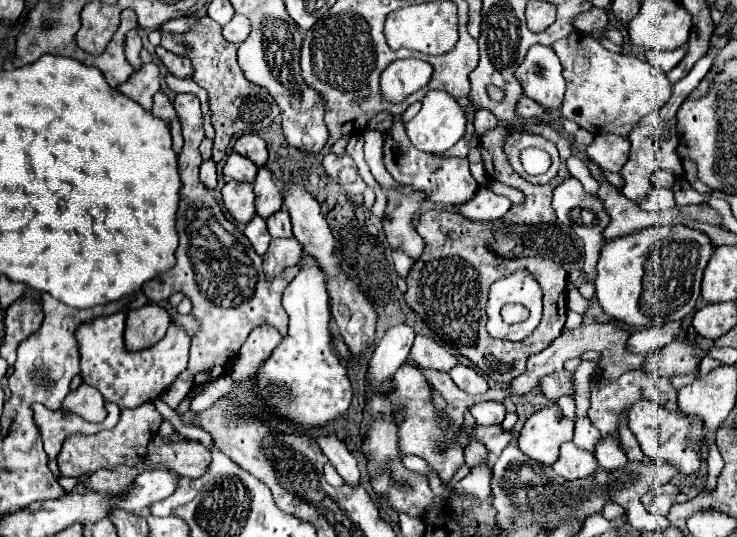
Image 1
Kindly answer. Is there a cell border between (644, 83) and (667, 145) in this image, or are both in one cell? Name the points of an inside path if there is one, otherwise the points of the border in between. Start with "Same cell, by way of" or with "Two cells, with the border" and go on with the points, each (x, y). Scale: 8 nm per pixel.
Two cells, with the border (627, 137), (643, 116), (665, 105), (665, 102), (671, 97), (672, 83)

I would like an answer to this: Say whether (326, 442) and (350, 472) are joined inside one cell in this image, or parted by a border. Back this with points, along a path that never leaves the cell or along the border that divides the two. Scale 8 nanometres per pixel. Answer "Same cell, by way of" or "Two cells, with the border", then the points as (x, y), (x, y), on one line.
Same cell, by way of (350, 464)

